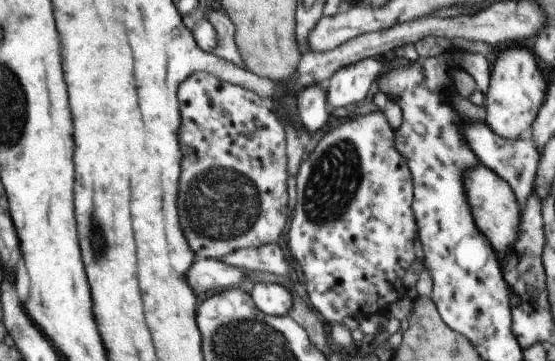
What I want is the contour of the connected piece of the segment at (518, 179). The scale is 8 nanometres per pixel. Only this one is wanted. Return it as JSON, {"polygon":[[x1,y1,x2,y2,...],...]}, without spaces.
{"polygon":[[467,121,464,131,466,143,474,151,480,165,489,168,490,171,497,173,506,180,506,183,509,183,522,211,528,194,533,191,533,181,536,177,539,160,539,153,532,140,529,137,524,137,522,140,505,140,490,131,486,124,473,123,472,121]]}

